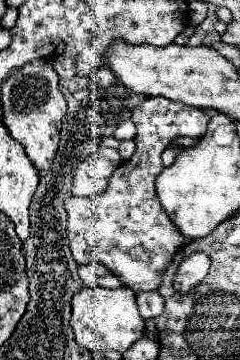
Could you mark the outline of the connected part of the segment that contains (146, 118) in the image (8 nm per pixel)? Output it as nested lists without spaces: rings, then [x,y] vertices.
[[[146,98],[138,108],[134,108],[132,122],[138,128],[134,156],[114,170],[108,188],[102,194],[70,194],[64,202],[64,210],[68,214],[68,246],[78,264],[104,264],[126,288],[134,292],[160,288],[162,272],[186,242],[156,196],[154,182],[164,170],[160,156],[174,138],[188,136],[198,140],[206,132],[208,120],[210,116],[200,108],[170,102],[166,98]]]

